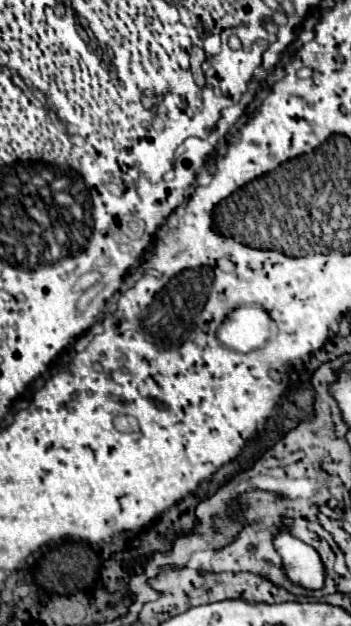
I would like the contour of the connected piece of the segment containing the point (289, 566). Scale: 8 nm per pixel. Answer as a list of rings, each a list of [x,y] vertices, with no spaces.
[[[288,520],[284,522],[282,532],[274,538],[274,544],[280,558],[284,560],[282,568],[294,584],[298,584],[304,590],[324,588],[326,570],[320,560],[320,554],[312,546],[304,544],[288,532]]]

